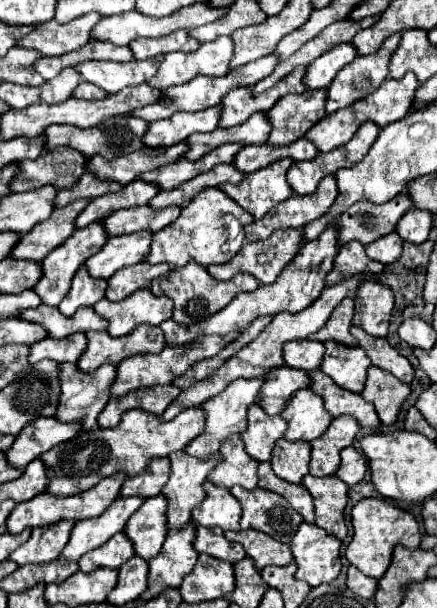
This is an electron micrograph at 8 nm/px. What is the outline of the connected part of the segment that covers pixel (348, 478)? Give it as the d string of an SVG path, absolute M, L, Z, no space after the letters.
M348 446L340 452L342 456L342 464L336 472L336 476L346 482L348 486L356 486L358 482L362 482L364 474L366 474L366 458L362 452L358 452L354 446Z

